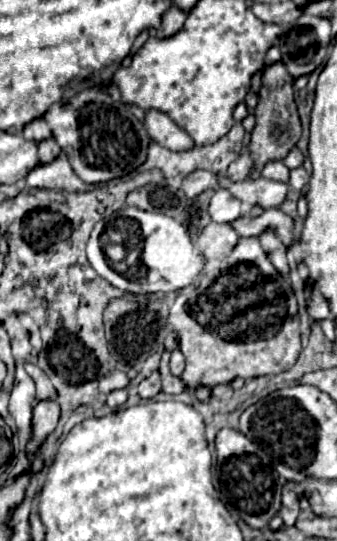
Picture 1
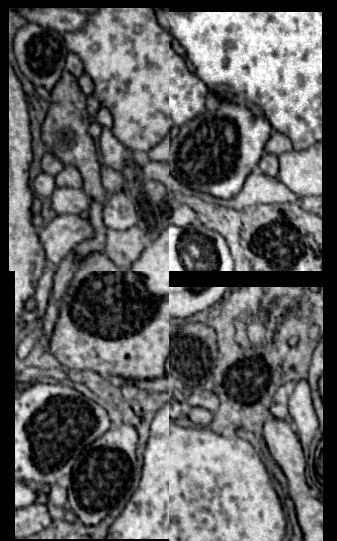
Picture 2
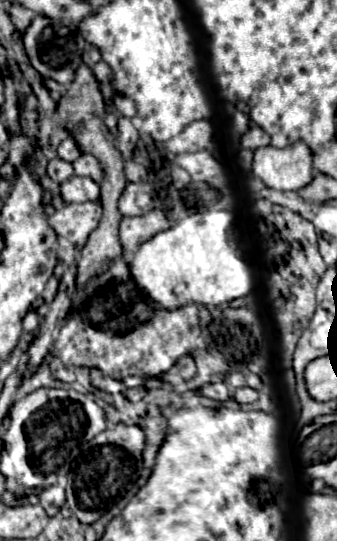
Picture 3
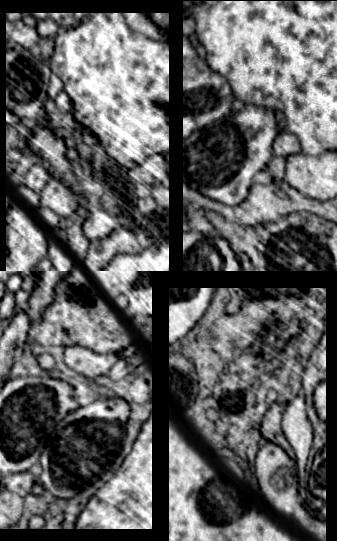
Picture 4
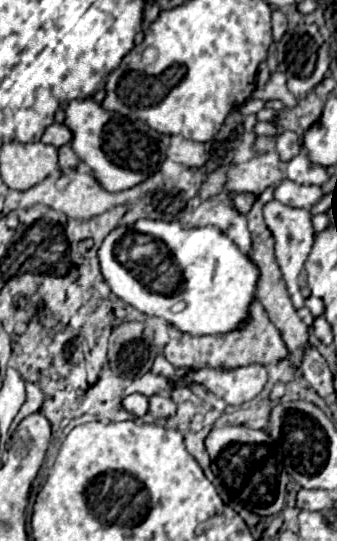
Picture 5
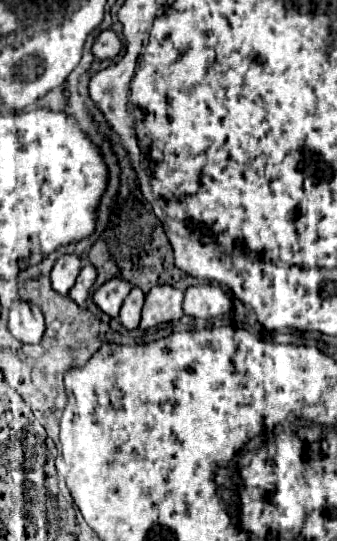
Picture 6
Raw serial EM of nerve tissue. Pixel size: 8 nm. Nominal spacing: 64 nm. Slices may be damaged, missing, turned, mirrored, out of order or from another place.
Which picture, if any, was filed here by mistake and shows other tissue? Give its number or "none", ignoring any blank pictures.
6

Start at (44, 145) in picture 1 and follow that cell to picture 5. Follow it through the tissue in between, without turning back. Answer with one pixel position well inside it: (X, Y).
(67, 160)

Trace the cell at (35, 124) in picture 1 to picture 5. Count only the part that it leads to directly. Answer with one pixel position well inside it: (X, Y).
(58, 136)

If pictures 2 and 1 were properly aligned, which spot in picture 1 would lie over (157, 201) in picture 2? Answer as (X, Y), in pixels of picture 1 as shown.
(187, 194)

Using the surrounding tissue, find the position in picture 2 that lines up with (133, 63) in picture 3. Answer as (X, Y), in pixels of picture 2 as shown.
(111, 74)

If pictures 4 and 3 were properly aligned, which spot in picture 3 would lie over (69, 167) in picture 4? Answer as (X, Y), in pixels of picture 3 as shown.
(105, 137)

